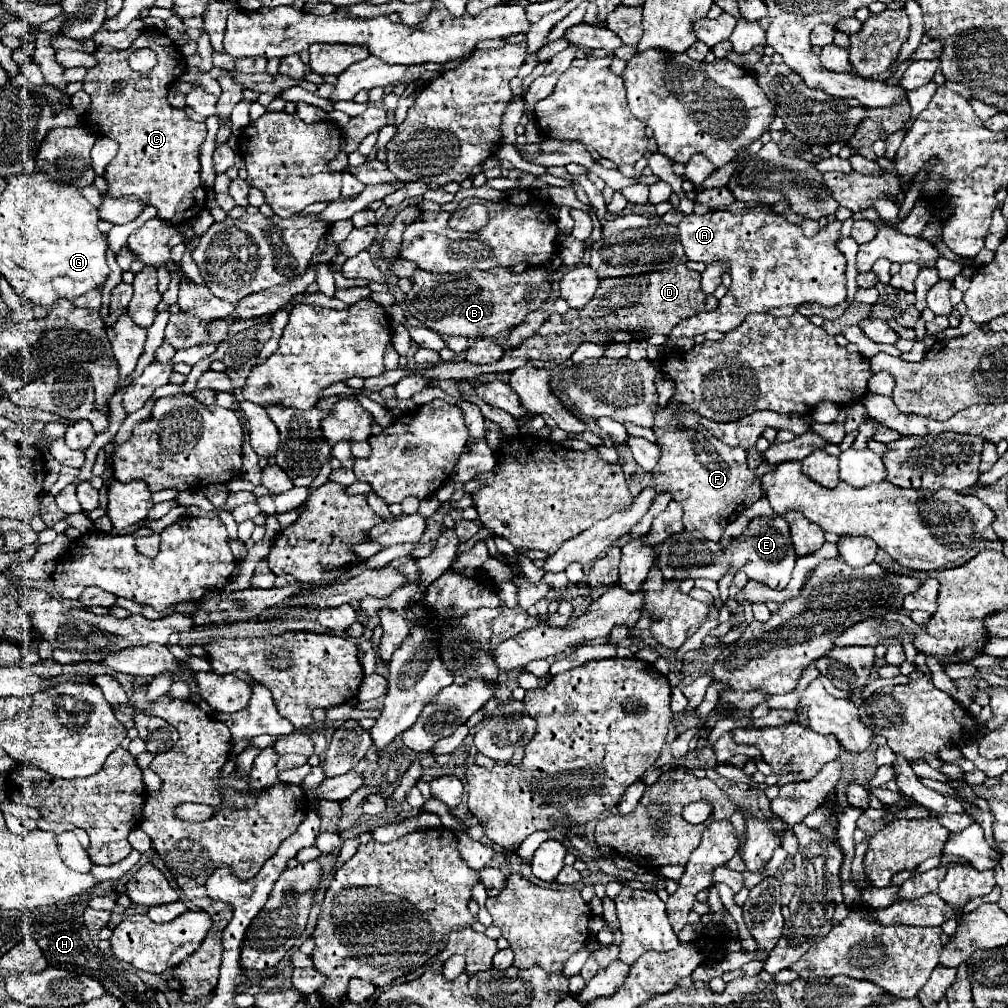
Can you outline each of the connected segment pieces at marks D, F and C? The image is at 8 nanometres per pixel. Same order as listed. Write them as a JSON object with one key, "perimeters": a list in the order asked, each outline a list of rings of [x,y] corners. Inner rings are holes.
{"perimeters":[[[[683,263],[667,271],[651,271],[643,275],[605,279],[599,283],[593,299],[583,309],[569,309],[565,315],[551,313],[551,317],[545,319],[545,325],[541,325],[541,329],[533,337],[525,339],[519,347],[505,353],[497,365],[473,365],[469,361],[451,361],[451,363],[439,363],[435,367],[425,367],[421,371],[399,367],[395,371],[385,371],[379,377],[365,381],[363,389],[367,393],[379,393],[383,387],[395,385],[405,375],[423,375],[423,377],[431,375],[437,381],[439,379],[473,379],[481,373],[513,371],[515,367],[521,367],[527,359],[565,363],[583,341],[593,341],[607,347],[611,343],[641,341],[641,339],[651,337],[653,333],[669,335],[671,327],[677,325],[679,321],[691,317],[697,311],[709,311],[715,307],[717,307],[717,299],[701,291],[701,275],[697,271],[687,269]]],[[[673,399],[665,407],[657,403],[653,433],[661,449],[657,473],[651,473],[653,487],[669,491],[683,507],[687,531],[701,531],[707,539],[719,541],[725,525],[761,497],[761,483],[747,467],[747,451],[725,445],[709,429],[701,429],[701,415],[685,409],[685,405],[673,409]]],[[[145,31],[131,45],[129,51],[93,51],[97,65],[87,69],[83,91],[91,95],[91,105],[81,117],[81,125],[97,135],[107,135],[119,141],[115,159],[105,167],[105,181],[109,185],[105,197],[135,195],[143,203],[157,207],[159,219],[181,225],[197,217],[205,207],[205,189],[199,179],[199,147],[207,137],[205,123],[191,121],[183,109],[167,103],[167,85],[171,85],[185,71],[185,59],[175,43],[161,31]],[[149,47],[157,53],[153,77],[145,79],[131,71],[127,57],[131,51]],[[113,81],[127,81],[121,93],[111,93]]]]}

